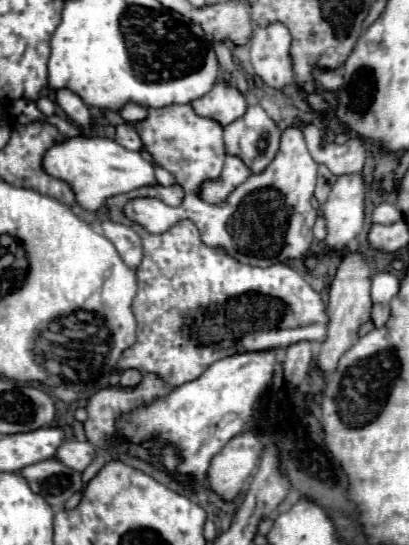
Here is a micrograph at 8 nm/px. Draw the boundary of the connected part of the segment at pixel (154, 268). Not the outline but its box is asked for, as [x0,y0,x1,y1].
[107,184,329,386]

